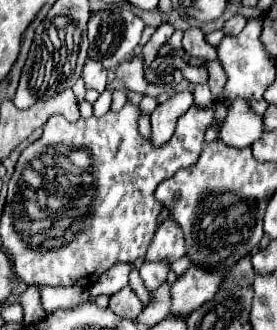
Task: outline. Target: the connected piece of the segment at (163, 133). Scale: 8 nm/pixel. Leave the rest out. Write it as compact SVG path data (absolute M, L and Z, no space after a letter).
M181 91L173 95L167 103L159 105L151 113L151 137L149 141L153 145L163 145L171 139L175 131L177 119L193 105L193 93L191 91Z

